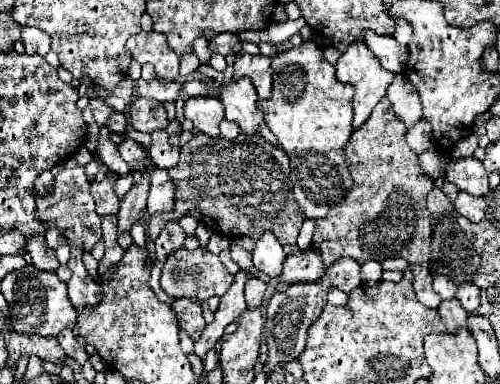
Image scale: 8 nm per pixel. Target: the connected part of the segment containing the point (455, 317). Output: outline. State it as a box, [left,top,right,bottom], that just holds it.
[437,298,469,334]

